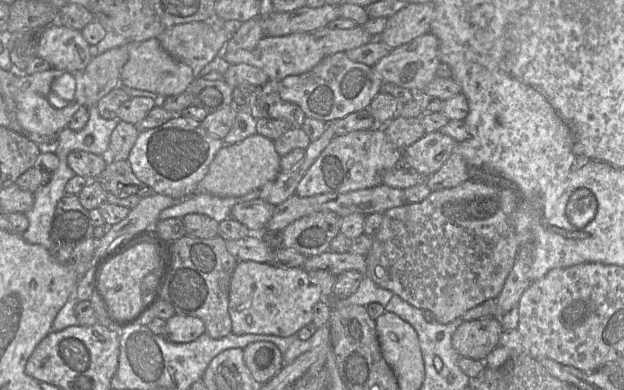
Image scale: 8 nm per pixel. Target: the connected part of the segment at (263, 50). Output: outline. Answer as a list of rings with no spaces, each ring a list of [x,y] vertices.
[[[293,33],[285,36],[264,36],[252,50],[221,52],[230,65],[245,63],[264,71],[269,80],[280,82],[291,75],[301,75],[312,70],[326,56],[312,33]]]

